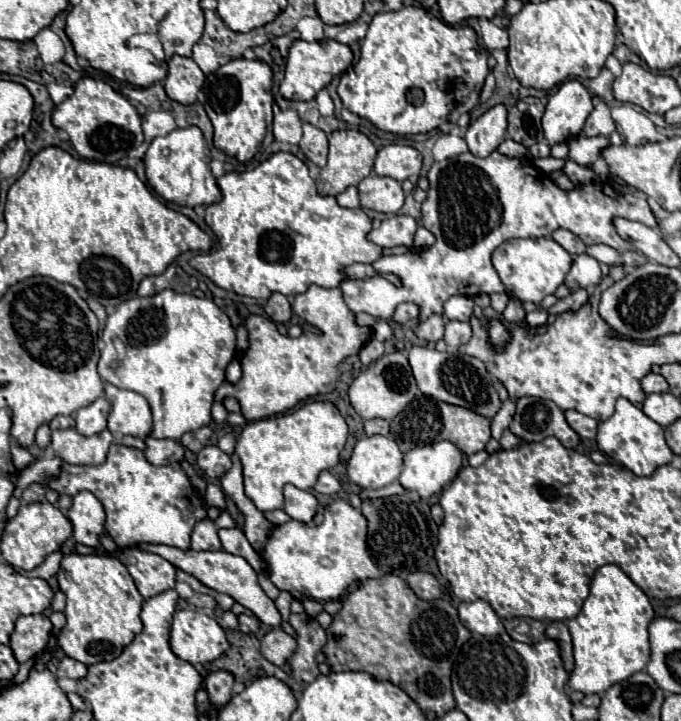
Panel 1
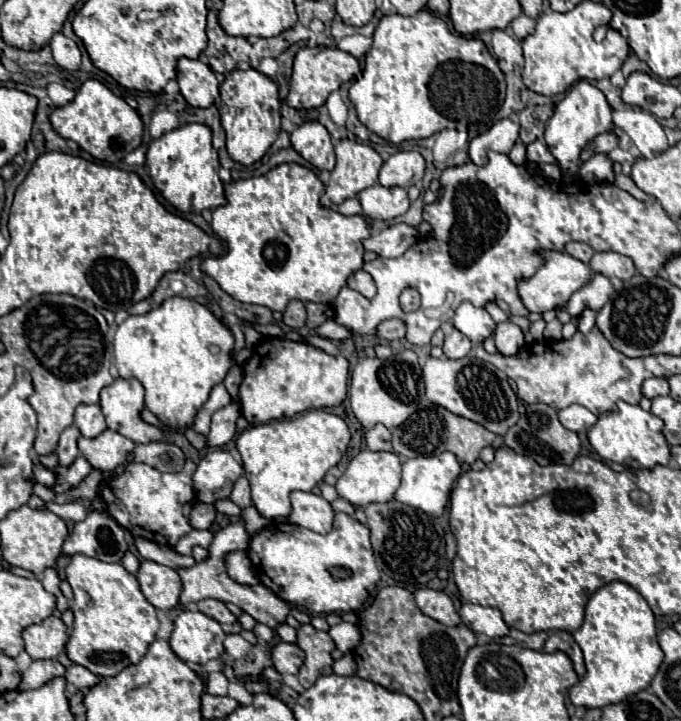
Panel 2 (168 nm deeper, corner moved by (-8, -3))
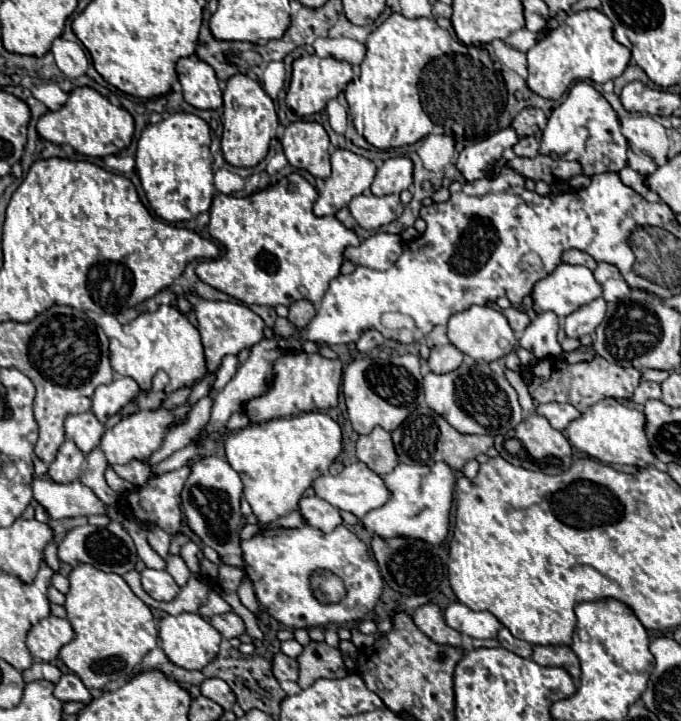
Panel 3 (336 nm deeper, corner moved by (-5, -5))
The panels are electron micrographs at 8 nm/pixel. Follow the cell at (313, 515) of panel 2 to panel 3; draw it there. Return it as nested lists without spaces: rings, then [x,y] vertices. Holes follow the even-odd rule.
[[[301,497],[299,513],[307,525],[321,529],[323,533],[331,533],[337,525],[343,523],[339,511],[319,497]]]

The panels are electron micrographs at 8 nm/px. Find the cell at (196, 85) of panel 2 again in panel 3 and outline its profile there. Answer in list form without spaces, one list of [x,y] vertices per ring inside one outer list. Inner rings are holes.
[[[185,57],[177,61],[177,75],[183,87],[183,97],[197,109],[217,109],[223,105],[221,89],[213,67],[197,57]]]

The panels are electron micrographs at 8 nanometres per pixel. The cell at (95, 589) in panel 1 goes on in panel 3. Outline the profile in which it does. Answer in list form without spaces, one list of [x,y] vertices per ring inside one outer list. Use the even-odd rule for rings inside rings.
[[[85,563],[69,573],[69,581],[71,589],[65,595],[65,609],[75,639],[61,647],[59,657],[89,689],[103,689],[107,683],[127,677],[143,655],[157,647],[153,613],[117,573],[105,573]]]

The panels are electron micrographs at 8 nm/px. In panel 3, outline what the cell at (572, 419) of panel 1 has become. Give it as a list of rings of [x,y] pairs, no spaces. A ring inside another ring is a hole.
[[[547,403],[547,405],[539,405],[535,411],[539,415],[543,415],[543,417],[547,417],[549,423],[551,423],[551,427],[559,429],[559,431],[565,431],[571,421],[575,421],[575,419],[581,417],[581,413],[573,405],[569,405],[569,403],[565,403],[565,405]]]

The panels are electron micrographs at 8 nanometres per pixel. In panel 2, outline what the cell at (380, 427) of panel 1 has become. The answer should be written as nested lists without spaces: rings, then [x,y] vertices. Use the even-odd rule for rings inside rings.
[[[374,425],[366,431],[366,447],[370,451],[392,451],[390,431],[384,425]]]

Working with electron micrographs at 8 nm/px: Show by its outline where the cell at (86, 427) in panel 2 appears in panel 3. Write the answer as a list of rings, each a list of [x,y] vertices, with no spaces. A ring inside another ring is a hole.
[[[85,411],[69,415],[65,419],[65,431],[83,453],[89,453],[99,445],[99,437],[105,433],[105,427],[97,421],[93,411]]]

